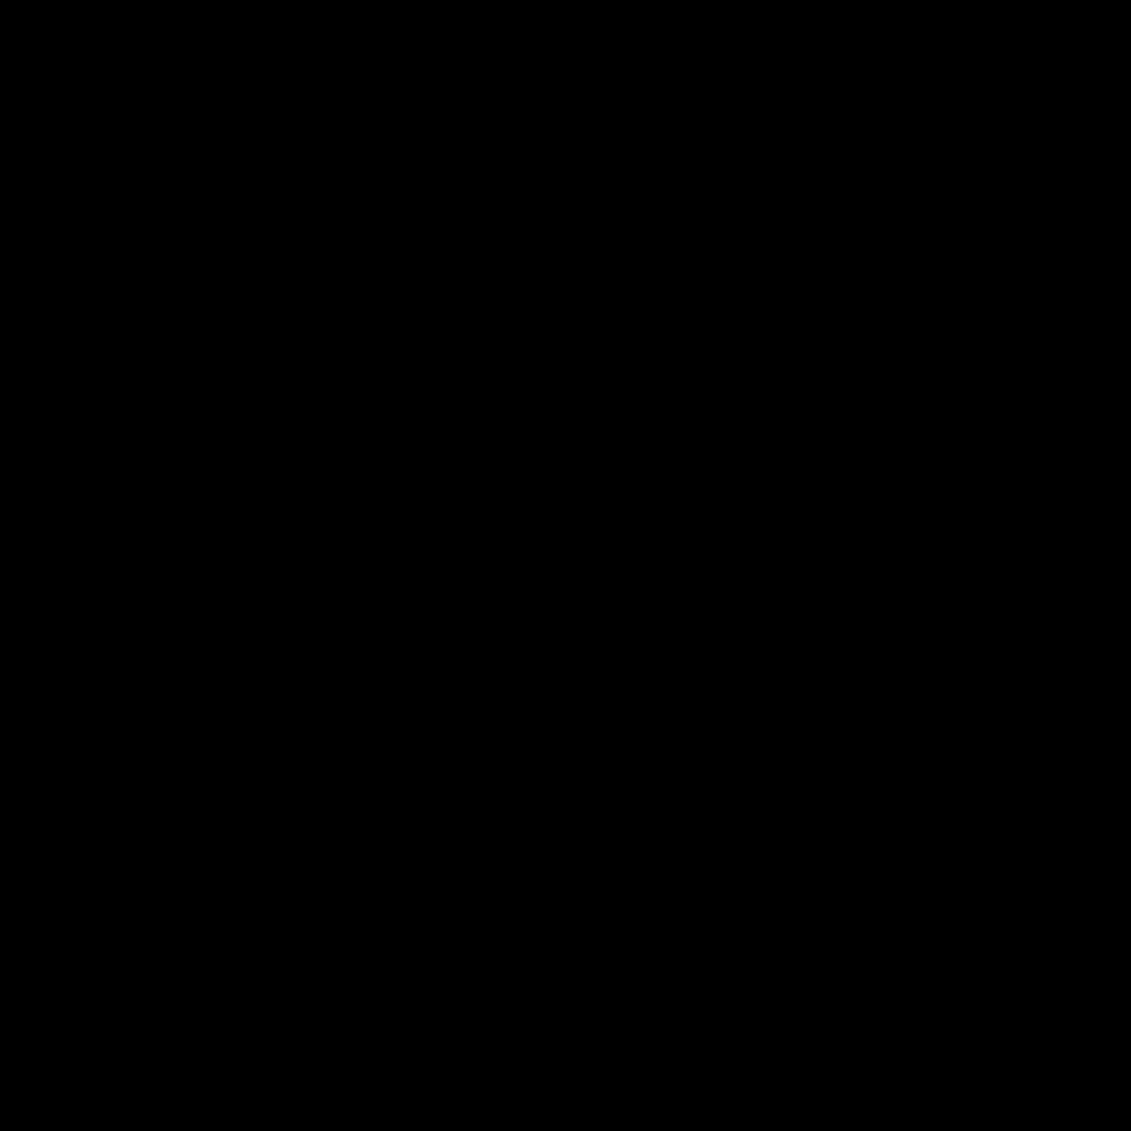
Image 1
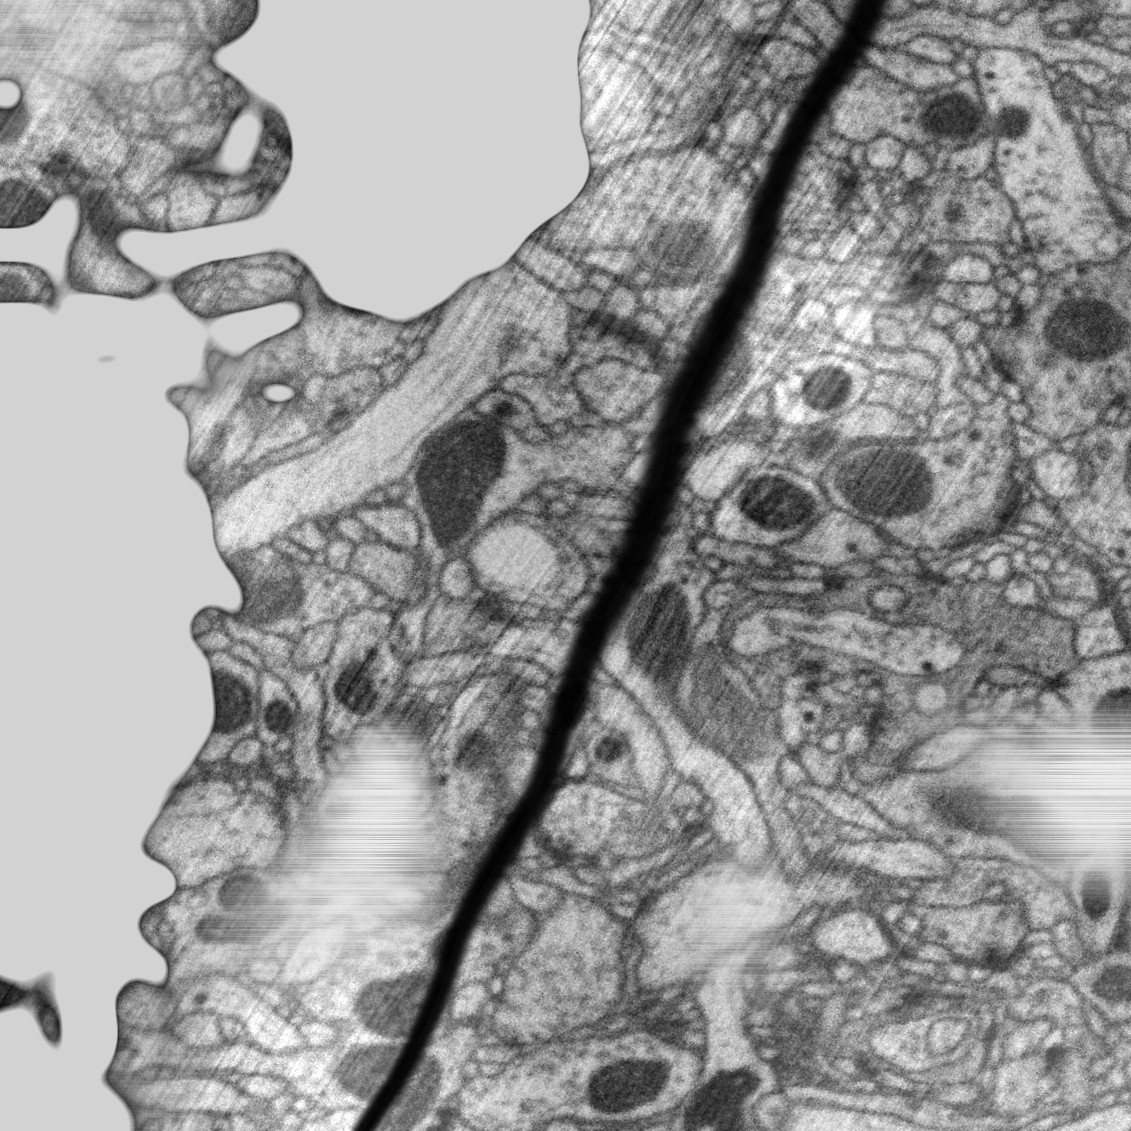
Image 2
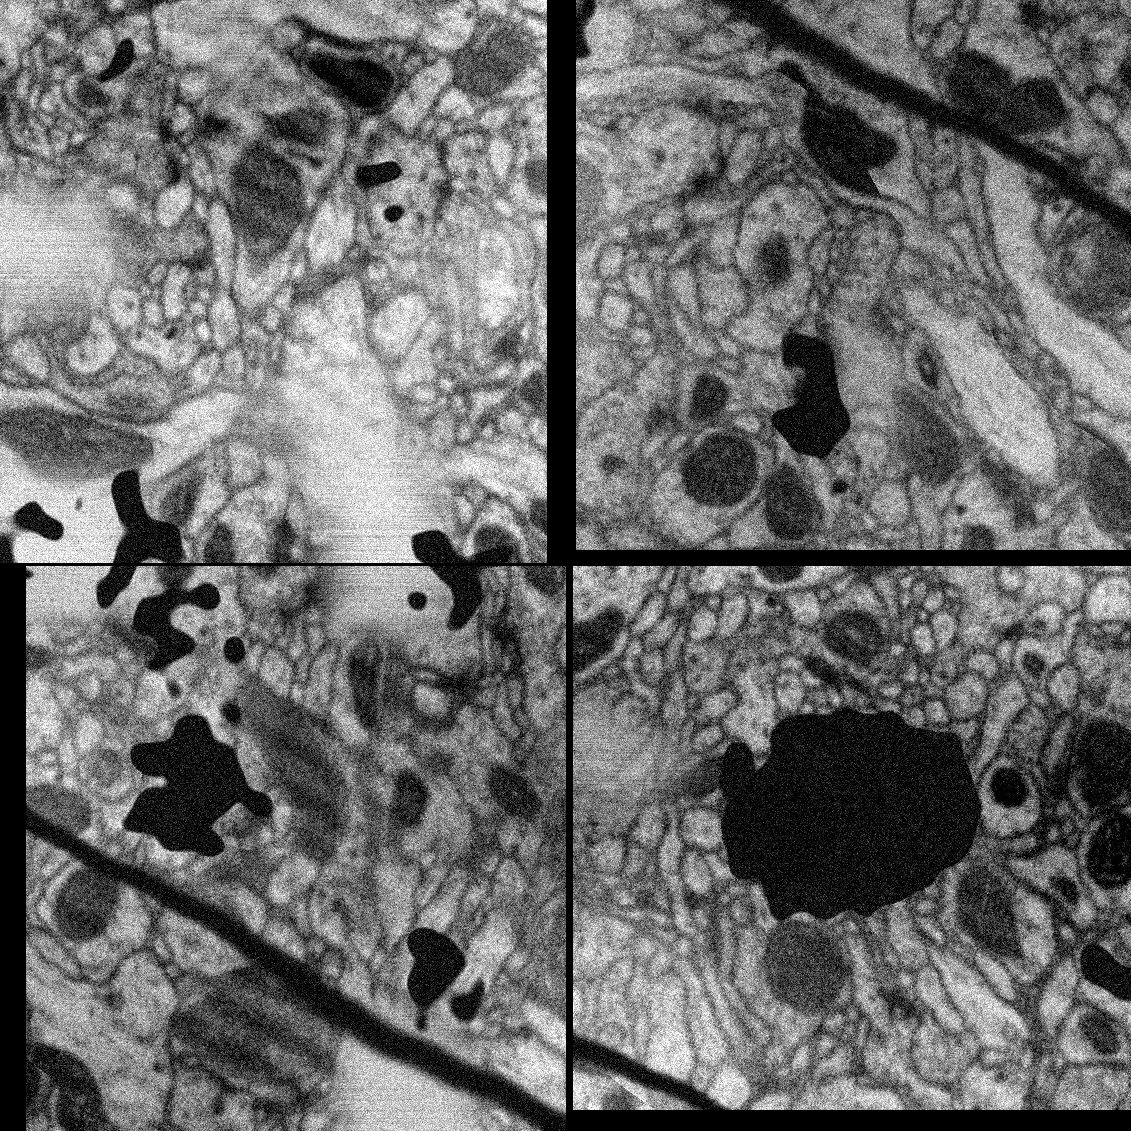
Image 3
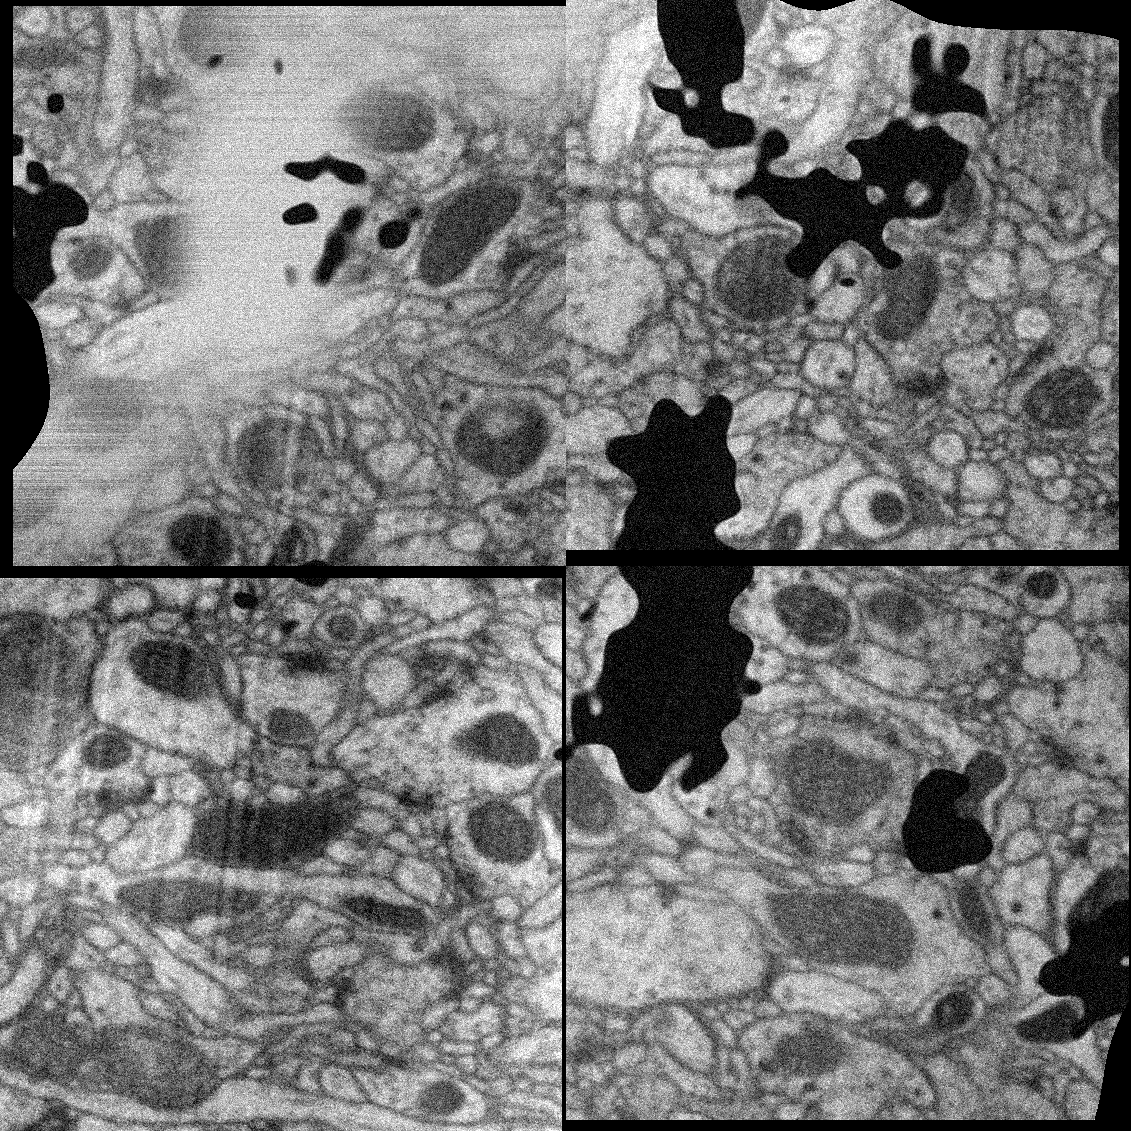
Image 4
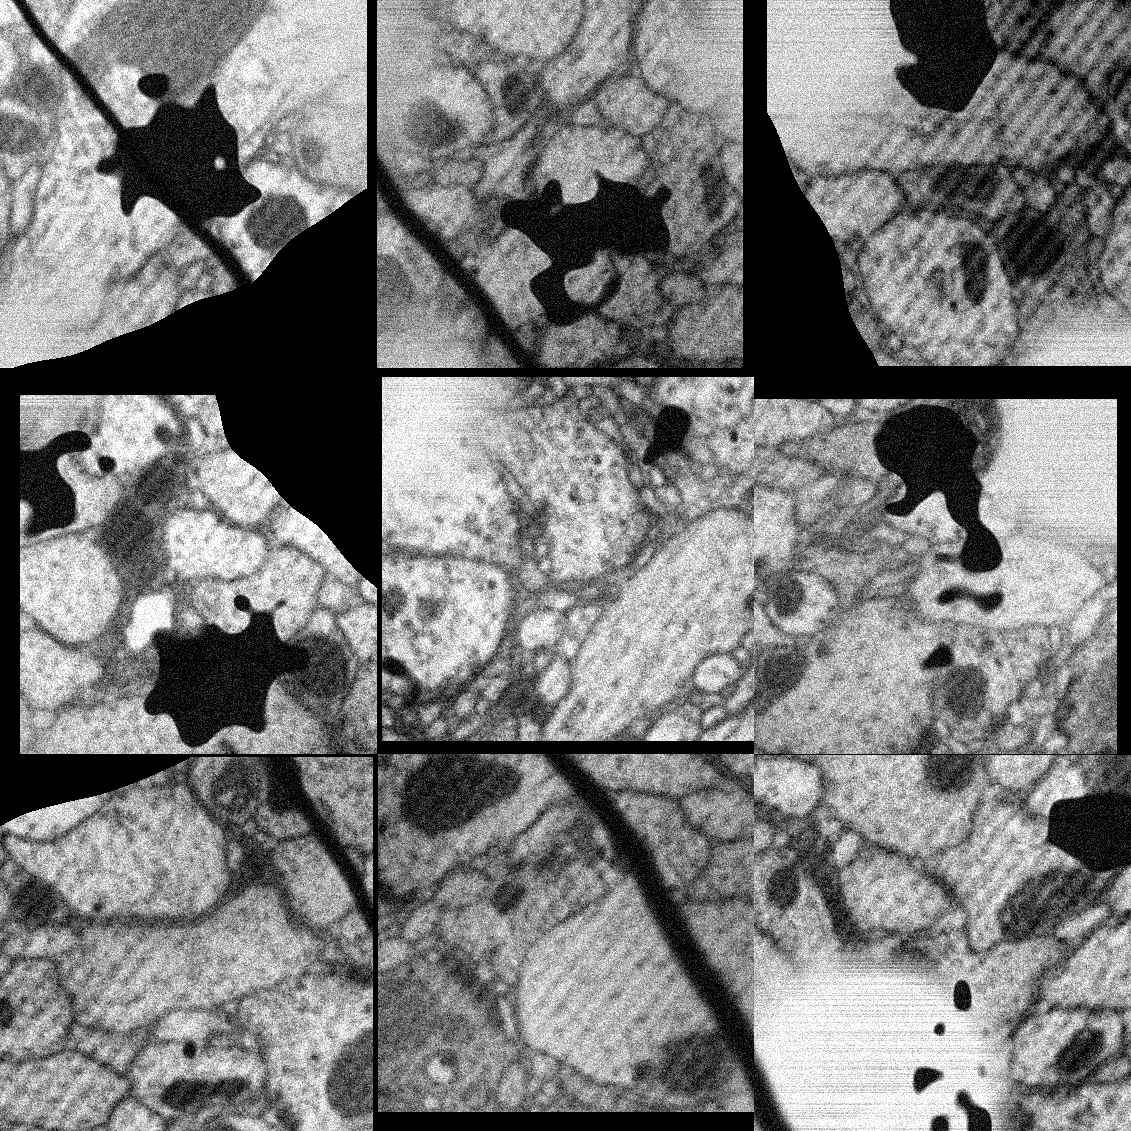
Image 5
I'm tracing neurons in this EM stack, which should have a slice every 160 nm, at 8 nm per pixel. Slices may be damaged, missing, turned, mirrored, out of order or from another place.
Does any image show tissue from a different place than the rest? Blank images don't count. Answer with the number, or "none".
5

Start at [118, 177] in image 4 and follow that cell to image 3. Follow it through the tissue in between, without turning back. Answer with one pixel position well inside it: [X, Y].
[892, 504]

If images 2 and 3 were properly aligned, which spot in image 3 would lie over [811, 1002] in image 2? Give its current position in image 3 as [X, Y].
[446, 377]

